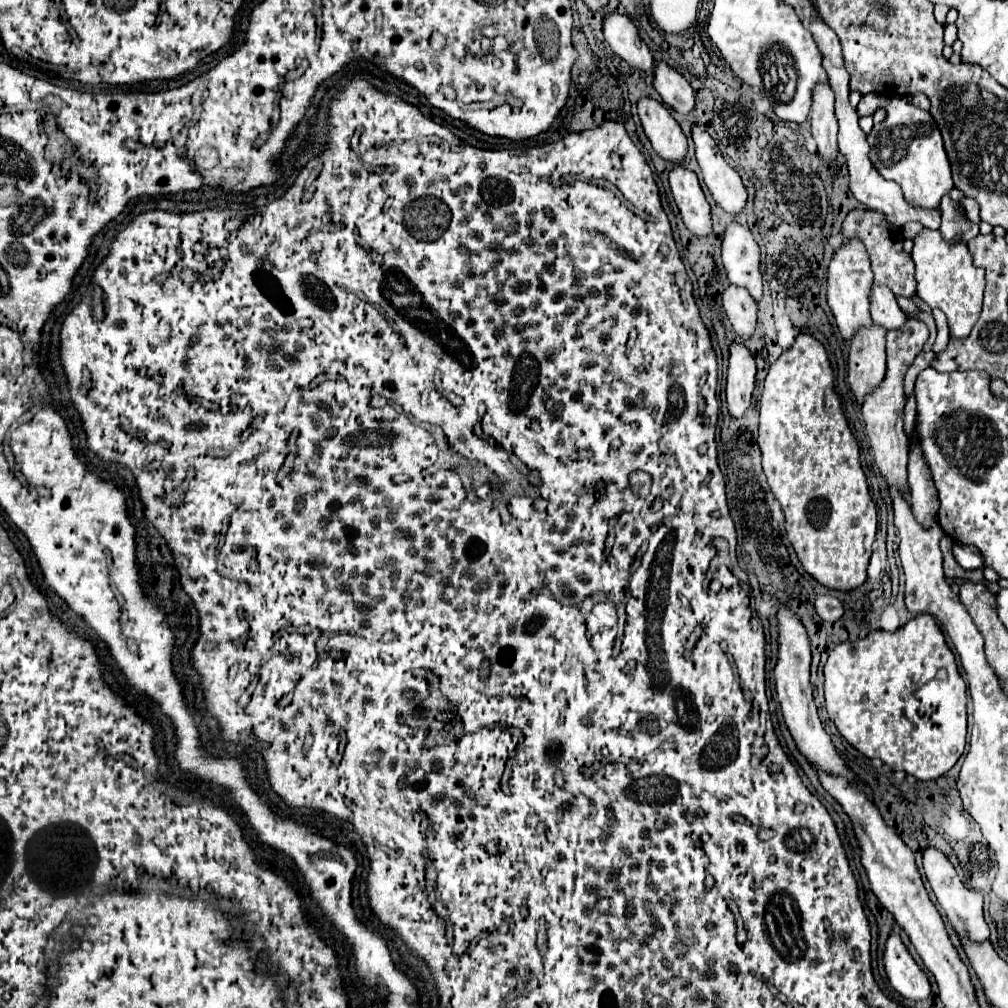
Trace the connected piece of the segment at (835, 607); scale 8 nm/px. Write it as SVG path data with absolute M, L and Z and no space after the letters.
M818 596L814 600L814 608L816 608L816 614L824 622L830 622L830 624L834 624L844 614L844 608L842 608L840 600L834 598L834 596Z

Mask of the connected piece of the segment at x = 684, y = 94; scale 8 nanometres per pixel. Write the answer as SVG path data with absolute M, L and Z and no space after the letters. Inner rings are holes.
M654 62L654 88L662 96L664 104L672 110L688 116L694 108L694 90L688 80L670 68L666 62Z

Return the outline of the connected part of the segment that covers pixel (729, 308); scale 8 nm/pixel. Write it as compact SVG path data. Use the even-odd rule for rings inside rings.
M726 286L722 292L724 312L740 338L752 336L756 328L756 302L742 286Z

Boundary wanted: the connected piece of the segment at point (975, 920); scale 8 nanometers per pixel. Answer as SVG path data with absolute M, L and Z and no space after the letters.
M932 846L922 852L922 866L924 866L924 874L926 874L930 886L932 886L934 894L936 894L936 900L944 908L944 912L946 912L950 924L954 926L956 934L960 936L960 934L966 932L974 942L986 940L988 938L988 924L984 922L984 916L982 916L982 894L968 890L960 882L960 878L956 874L954 866L950 864L950 860L940 850L936 850Z

